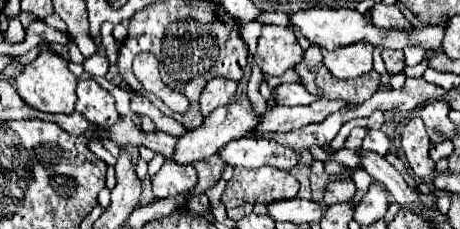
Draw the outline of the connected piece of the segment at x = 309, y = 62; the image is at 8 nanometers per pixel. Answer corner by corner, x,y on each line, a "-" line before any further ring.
311,46
305,52
295,72
299,74
299,82
305,86
305,90
311,92
313,96
327,98
327,100
343,100
351,106
365,102
379,90
379,74
375,70
353,80
333,78
327,66
323,64
319,46

